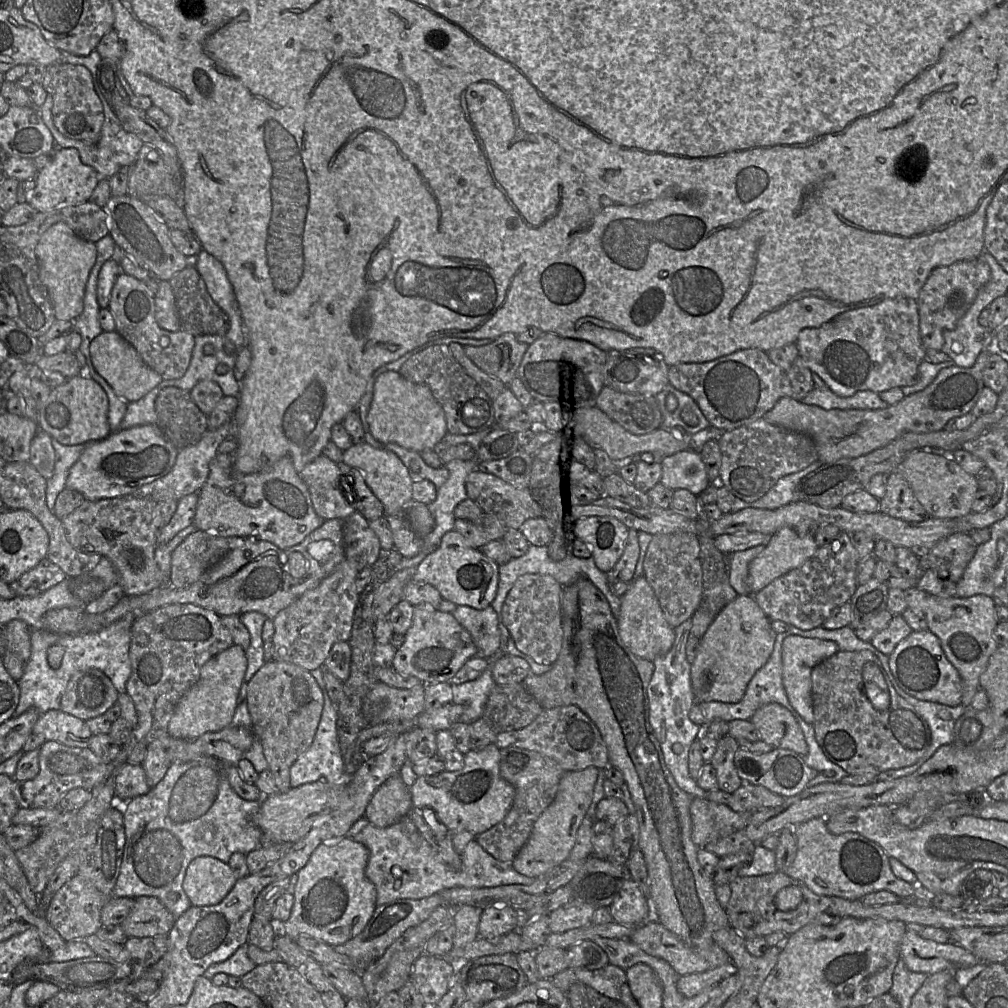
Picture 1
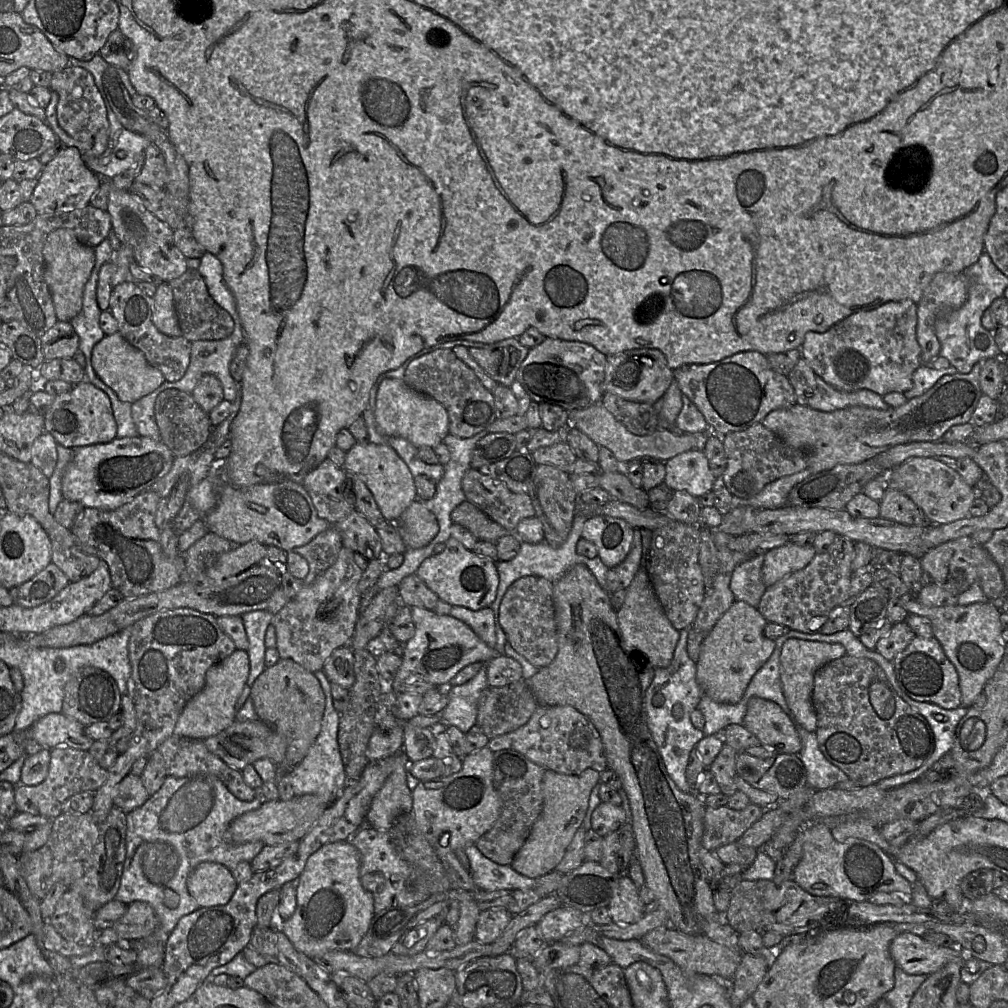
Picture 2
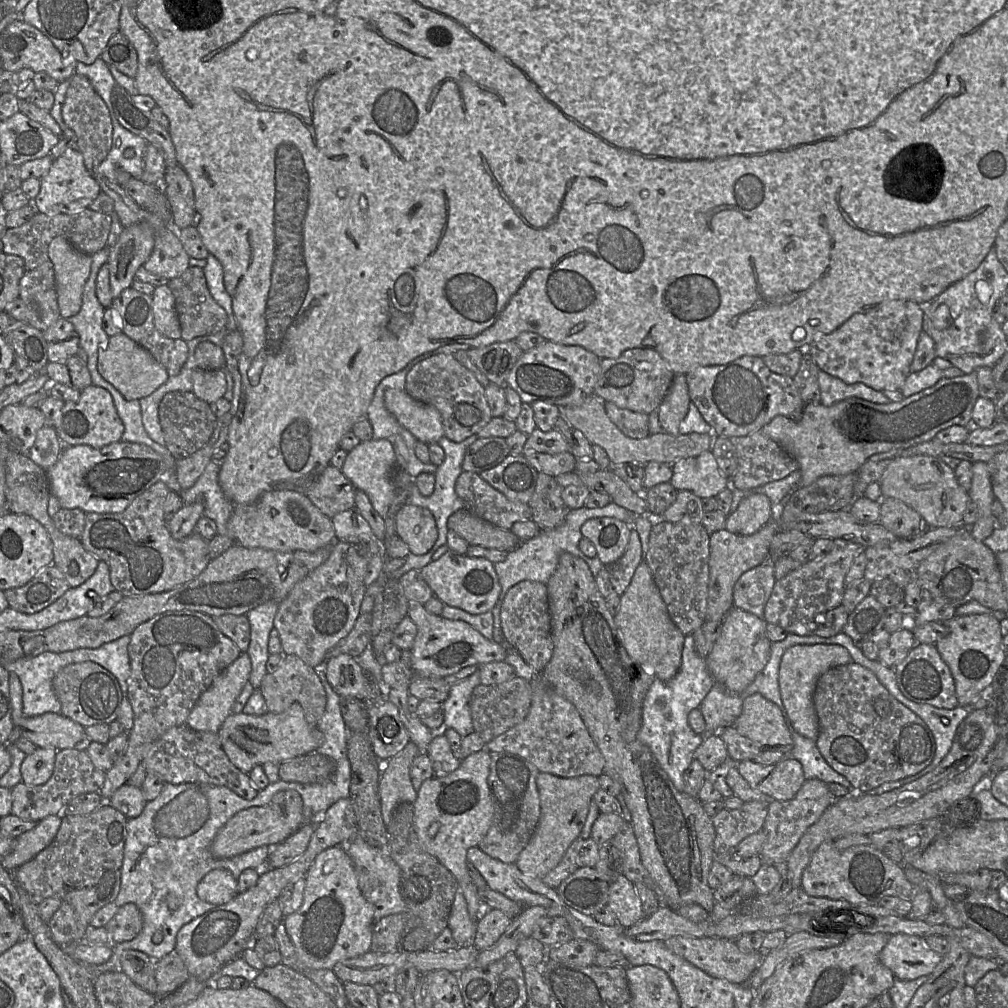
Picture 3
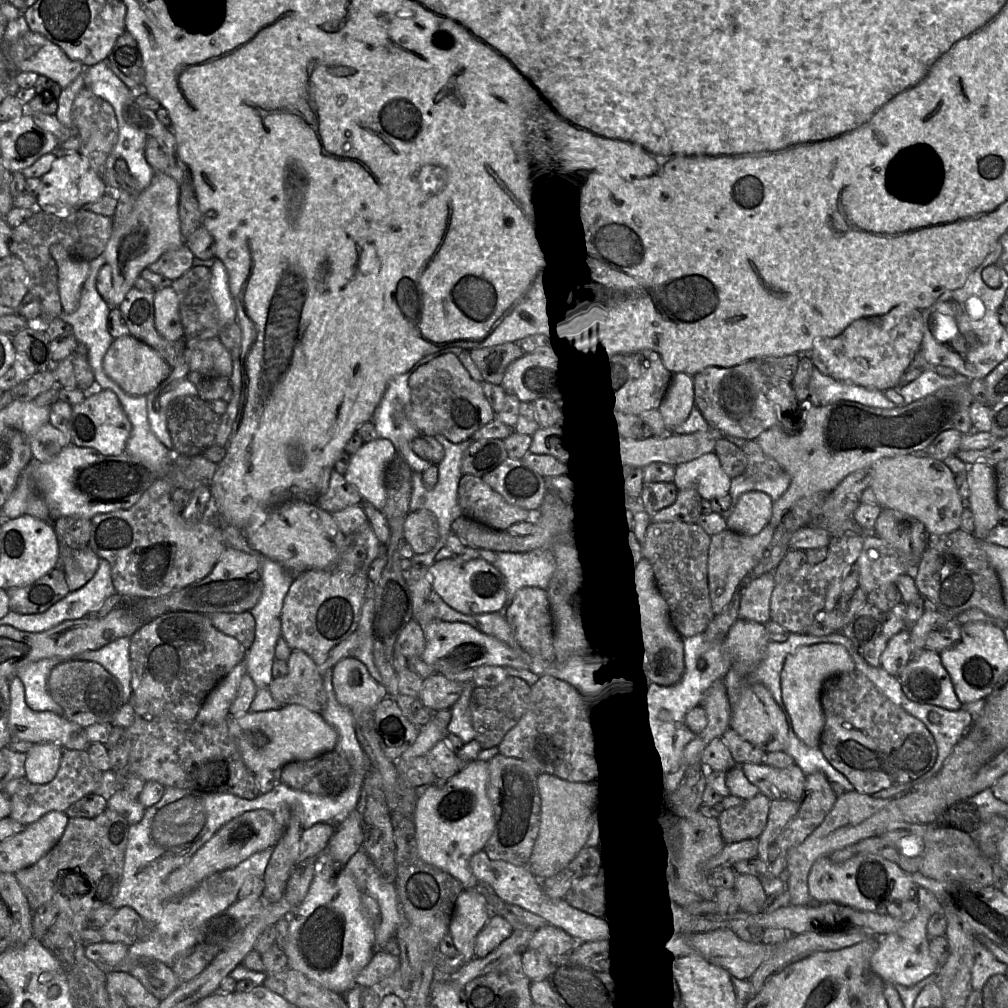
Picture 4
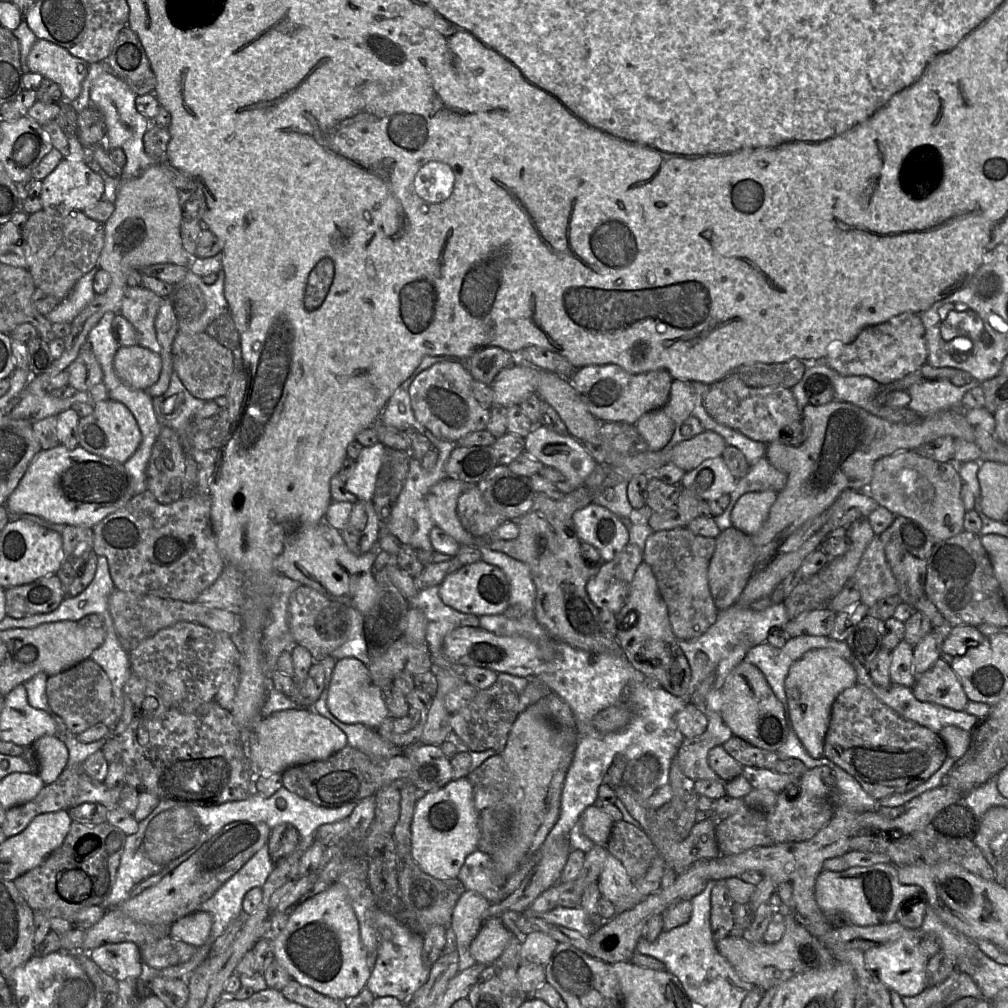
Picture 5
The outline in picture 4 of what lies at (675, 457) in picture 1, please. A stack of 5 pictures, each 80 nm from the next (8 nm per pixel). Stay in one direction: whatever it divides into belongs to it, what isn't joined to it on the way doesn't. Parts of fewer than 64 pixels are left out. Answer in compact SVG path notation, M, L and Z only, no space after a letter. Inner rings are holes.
M712 452L677 465L673 483L679 490L695 489L703 499L712 501L729 494L731 481Z

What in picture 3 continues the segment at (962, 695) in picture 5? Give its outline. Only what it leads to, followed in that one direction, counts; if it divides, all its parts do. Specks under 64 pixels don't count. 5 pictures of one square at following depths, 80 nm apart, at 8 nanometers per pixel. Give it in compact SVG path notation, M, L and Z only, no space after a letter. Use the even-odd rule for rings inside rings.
M916 643L894 670L901 692L911 701L944 709L953 709L959 705L953 676L935 644Z

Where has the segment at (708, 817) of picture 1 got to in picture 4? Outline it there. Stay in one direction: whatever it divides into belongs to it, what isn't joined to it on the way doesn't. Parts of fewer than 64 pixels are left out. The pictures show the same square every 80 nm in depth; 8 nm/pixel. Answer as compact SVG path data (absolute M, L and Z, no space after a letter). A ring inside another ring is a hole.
M759 793L736 807L723 810L717 820L725 845L759 839L767 822L769 805L770 799Z

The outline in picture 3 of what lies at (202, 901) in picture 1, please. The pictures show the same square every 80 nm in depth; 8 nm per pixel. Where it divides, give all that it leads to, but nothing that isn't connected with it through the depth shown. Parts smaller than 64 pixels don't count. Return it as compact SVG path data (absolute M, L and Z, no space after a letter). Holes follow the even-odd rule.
M213 869L198 883L196 892L205 902L220 906L231 901L238 894L237 879L226 869Z

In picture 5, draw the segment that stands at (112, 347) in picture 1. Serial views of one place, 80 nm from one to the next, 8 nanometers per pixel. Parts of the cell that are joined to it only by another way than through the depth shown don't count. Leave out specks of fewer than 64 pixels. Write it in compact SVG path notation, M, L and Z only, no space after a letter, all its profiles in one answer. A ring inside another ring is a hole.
M141 345L120 346L113 367L124 384L146 391L158 381L162 360L160 354Z

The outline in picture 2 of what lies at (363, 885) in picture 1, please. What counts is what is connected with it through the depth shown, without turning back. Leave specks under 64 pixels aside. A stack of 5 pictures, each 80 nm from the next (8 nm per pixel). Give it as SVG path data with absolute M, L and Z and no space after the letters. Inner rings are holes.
M349 841L323 845L307 860L303 872L296 881L297 906L291 917L279 921L279 927L294 947L313 959L328 951L352 951L366 934L375 914L374 900L361 885L359 878L360 853Z

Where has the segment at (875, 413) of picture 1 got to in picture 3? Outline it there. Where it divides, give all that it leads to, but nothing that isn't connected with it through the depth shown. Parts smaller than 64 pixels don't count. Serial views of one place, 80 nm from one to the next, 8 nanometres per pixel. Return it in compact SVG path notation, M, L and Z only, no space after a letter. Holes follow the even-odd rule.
M974 370L970 374L941 379L932 387L906 397L901 402L882 405L861 399L847 399L828 407L808 404L803 408L799 421L776 416L760 432L798 462L801 479L796 487L806 487L822 476L855 473L874 455L934 440L938 433L951 426L973 427L972 411L979 398L977 374L977 370Z

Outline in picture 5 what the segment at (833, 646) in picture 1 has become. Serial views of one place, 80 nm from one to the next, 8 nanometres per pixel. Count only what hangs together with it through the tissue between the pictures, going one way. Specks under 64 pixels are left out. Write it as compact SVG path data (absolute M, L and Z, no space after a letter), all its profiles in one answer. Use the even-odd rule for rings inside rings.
M830 649L810 650L790 666L785 679L785 693L793 730L811 757L818 759L824 756L824 739L832 705L842 691L856 683L857 673L852 664Z

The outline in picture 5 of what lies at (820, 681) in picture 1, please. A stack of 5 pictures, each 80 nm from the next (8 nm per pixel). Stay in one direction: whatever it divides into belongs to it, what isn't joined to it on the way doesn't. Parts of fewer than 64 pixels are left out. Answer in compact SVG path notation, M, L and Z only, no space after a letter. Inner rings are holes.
M860 683L842 691L832 705L830 724L824 739L824 756L852 775L876 800L910 791L915 792L915 797L921 795L942 785L945 776L957 763L948 756L939 734L903 718L881 702L868 687Z

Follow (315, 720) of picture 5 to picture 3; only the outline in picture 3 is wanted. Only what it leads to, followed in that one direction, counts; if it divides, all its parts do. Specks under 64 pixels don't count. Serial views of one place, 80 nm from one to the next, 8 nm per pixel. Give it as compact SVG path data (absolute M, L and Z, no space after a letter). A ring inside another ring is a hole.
M293 703L279 714L230 714L218 731L218 736L229 760L245 774L249 774L257 765L270 762L279 766L297 756L314 753L324 740L321 730L306 721L299 703Z

